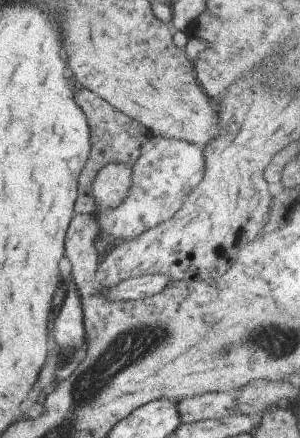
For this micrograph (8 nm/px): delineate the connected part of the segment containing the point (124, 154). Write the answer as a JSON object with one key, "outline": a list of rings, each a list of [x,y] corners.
{"outline":[[[81,88],[73,96],[75,96],[75,104],[81,108],[85,120],[87,120],[88,131],[90,132],[90,151],[79,171],[77,198],[73,204],[73,212],[75,215],[87,215],[94,212],[94,204],[90,195],[90,182],[97,170],[109,163],[123,163],[130,167],[140,153],[140,146],[148,140],[151,132],[145,125],[115,110],[108,102],[99,98],[95,93],[89,92],[89,90],[85,92]]]}

